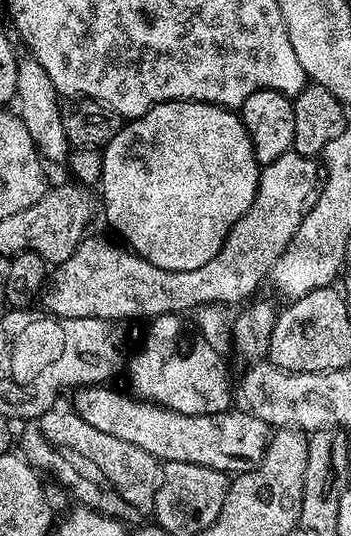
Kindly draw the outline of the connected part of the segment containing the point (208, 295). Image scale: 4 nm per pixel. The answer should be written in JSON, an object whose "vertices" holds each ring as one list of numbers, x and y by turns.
{"vertices":[[292,150,281,154,277,162,262,165,259,173,259,193,255,195,253,206,232,226,231,233,221,246,219,256,213,258,213,262,201,266,201,270,161,270,161,266,153,266,153,262,141,258,122,243,114,244,103,236,88,235,79,243,77,250,73,250,73,254,65,258,65,262,54,265,42,293,42,307,61,318,105,318,128,322,127,320,135,320,138,316,154,318,166,312,183,314,186,308,202,309,209,304,242,305,250,301,256,295,254,292,262,286,263,280,265,284,270,277,281,254,285,254,293,234,297,234,301,222,307,217,307,209,314,204,320,187,321,164,318,159,302,156]]}

